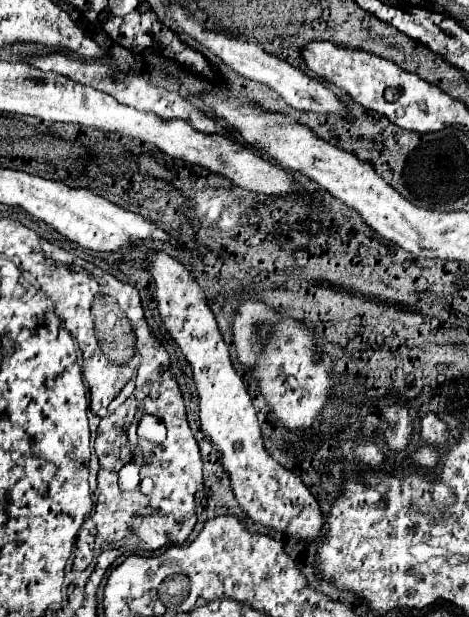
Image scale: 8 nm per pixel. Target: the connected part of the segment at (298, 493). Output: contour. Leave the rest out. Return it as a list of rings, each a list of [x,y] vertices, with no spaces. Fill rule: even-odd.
[[[149,253],[147,263],[149,273],[155,279],[161,319],[193,367],[193,379],[201,399],[201,431],[211,437],[213,445],[219,449],[221,463],[231,475],[231,487],[239,505],[255,523],[273,527],[303,541],[317,539],[325,523],[317,499],[295,473],[281,467],[265,451],[251,397],[241,375],[237,375],[231,365],[229,349],[221,337],[203,289],[179,261],[165,253]]]

